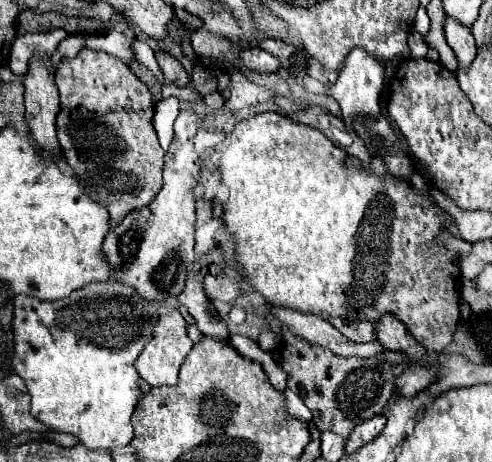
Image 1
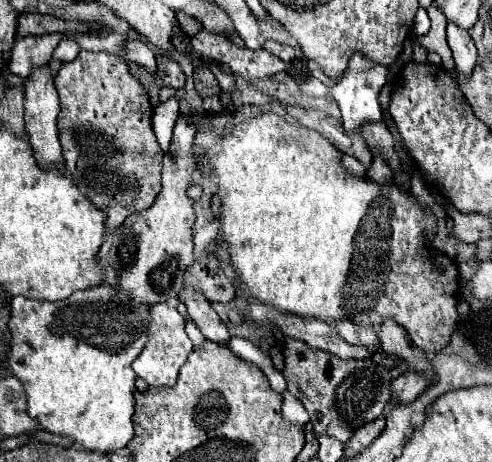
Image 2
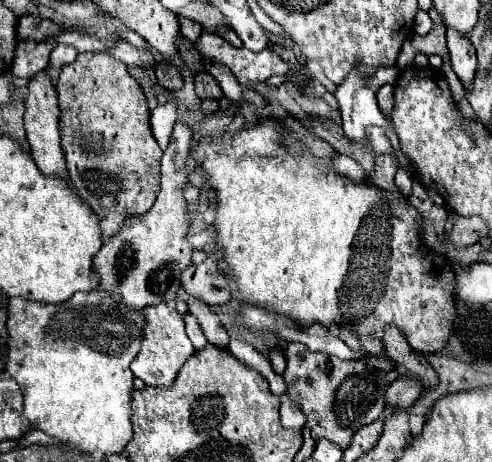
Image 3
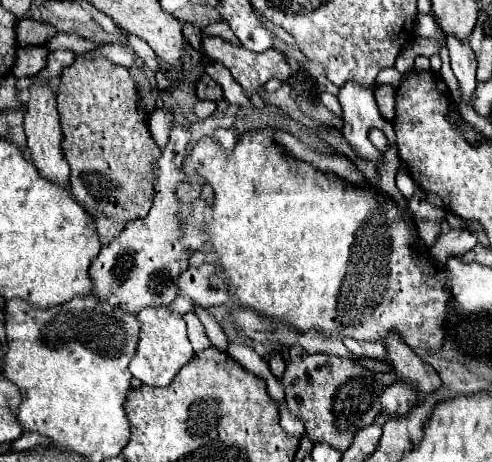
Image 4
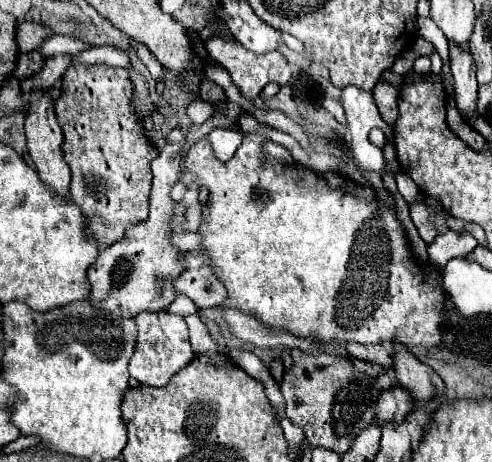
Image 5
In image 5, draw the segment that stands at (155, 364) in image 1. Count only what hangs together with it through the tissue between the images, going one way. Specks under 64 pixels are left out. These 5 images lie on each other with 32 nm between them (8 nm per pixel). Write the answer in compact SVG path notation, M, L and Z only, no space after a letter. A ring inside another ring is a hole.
M142 312L134 318L138 324L138 340L134 356L130 358L130 376L146 386L166 386L170 378L182 370L192 358L192 346L188 340L188 328L182 316L166 312Z

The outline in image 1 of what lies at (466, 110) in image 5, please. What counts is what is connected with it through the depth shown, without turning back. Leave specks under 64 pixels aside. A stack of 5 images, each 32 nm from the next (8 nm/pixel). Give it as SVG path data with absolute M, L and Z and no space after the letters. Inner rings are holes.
M446 16L444 20L444 38L448 46L456 52L458 64L468 68L476 56L476 40L470 32L470 28L464 28L458 20L452 20L452 16Z

